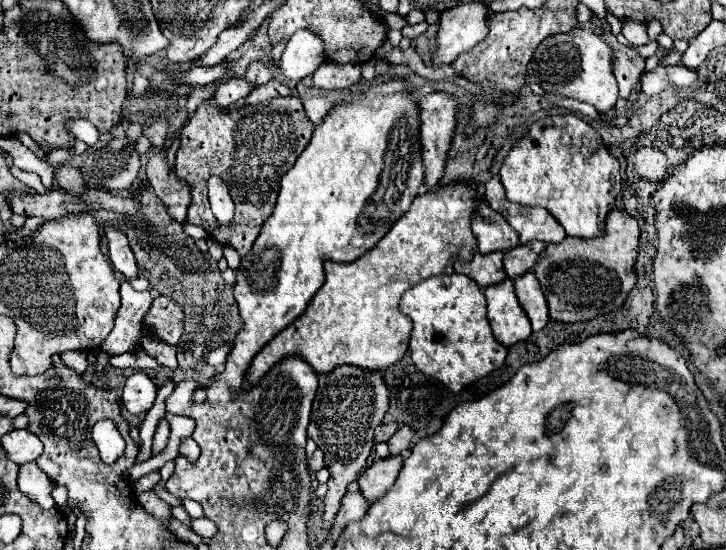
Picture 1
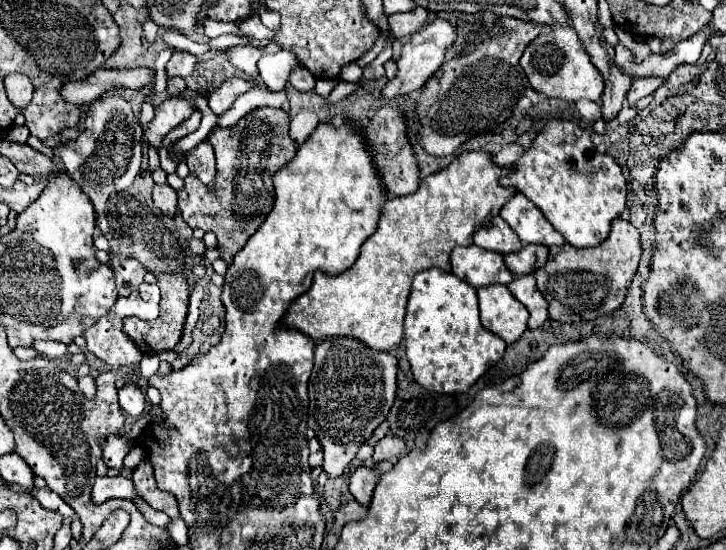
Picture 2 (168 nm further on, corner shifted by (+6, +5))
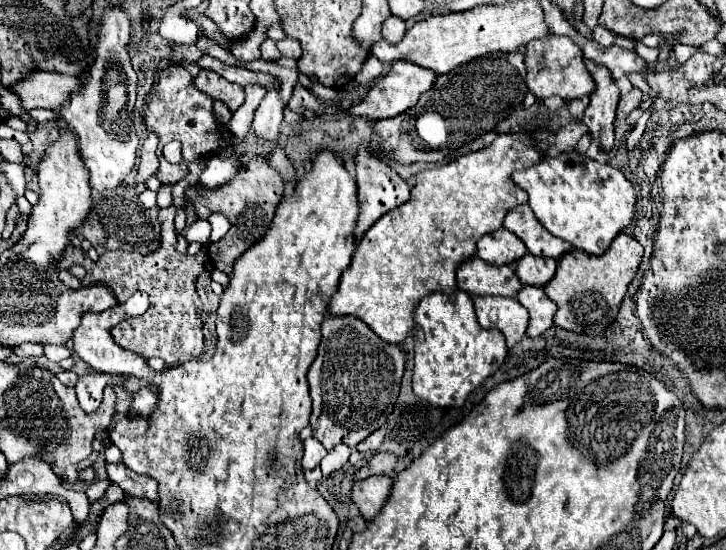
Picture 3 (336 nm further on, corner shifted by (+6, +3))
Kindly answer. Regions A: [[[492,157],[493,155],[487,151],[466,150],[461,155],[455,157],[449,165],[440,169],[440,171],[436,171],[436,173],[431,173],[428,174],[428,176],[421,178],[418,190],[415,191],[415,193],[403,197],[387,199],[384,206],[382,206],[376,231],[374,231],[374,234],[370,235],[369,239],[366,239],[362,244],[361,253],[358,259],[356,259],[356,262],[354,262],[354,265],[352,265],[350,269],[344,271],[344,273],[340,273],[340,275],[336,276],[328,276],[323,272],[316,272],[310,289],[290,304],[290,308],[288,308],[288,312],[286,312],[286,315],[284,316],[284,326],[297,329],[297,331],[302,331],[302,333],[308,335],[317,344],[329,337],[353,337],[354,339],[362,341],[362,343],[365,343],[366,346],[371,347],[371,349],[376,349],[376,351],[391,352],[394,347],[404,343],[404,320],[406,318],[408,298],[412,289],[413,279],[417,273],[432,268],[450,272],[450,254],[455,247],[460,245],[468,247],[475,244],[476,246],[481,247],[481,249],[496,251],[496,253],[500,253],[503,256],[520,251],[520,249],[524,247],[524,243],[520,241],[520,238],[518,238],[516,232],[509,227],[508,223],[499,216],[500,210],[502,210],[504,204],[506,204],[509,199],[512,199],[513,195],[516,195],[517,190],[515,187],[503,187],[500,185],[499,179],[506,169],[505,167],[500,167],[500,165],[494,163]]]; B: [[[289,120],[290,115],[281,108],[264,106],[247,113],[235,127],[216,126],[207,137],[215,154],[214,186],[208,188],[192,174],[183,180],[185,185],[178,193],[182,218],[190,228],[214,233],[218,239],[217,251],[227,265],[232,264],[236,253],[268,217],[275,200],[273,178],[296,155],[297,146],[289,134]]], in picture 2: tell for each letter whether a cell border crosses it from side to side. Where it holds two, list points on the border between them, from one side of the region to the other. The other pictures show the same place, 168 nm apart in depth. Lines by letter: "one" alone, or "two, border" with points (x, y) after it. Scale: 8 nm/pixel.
A: two, border (498, 216), (484, 227), (480, 227), (473, 234), (473, 243)
B: one

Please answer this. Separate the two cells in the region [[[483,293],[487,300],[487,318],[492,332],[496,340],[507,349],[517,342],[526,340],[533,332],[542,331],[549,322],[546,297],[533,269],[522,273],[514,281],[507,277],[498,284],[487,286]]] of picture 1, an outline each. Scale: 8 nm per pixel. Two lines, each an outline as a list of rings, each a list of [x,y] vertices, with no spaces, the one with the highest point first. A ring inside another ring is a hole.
[[[533,269],[518,276],[513,284],[518,302],[530,320],[532,331],[542,331],[549,322],[549,309]]]
[[[505,278],[483,289],[487,318],[496,340],[507,349],[533,334],[530,320],[516,297],[513,280]]]

